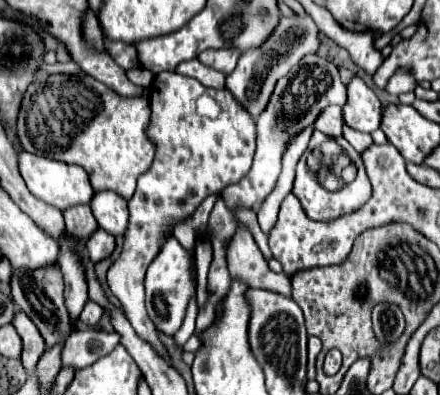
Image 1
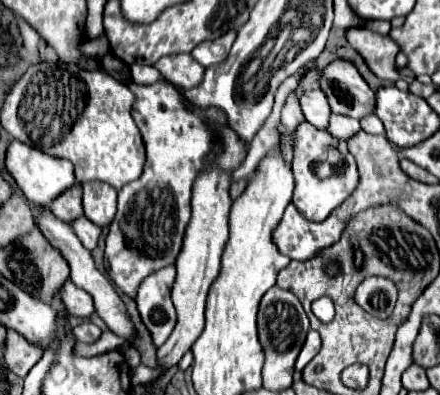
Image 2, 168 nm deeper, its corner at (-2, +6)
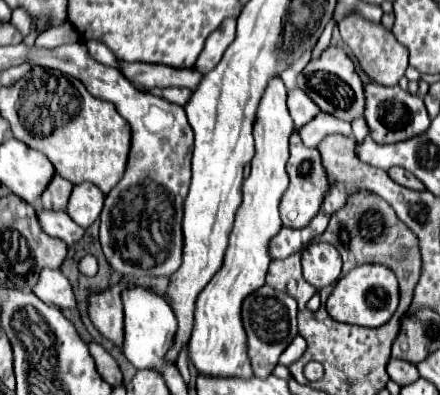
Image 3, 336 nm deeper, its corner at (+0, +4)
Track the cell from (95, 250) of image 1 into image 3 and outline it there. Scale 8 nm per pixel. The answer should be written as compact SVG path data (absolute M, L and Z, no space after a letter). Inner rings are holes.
M39 207L37 221L47 235L57 237L57 239L65 241L67 245L77 243L85 233L85 229L79 227L65 211L47 211L45 207Z

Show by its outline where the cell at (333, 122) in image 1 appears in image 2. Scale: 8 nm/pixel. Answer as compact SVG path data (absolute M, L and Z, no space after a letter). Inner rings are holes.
M309 91L305 93L305 97L301 97L301 109L305 119L315 125L317 129L325 129L329 125L329 117L331 117L331 105L325 97L323 91Z

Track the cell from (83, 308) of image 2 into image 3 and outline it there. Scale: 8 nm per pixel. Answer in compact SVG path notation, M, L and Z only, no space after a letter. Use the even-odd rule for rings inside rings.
M41 269L33 293L47 305L59 309L75 307L75 295L67 277L57 269Z

